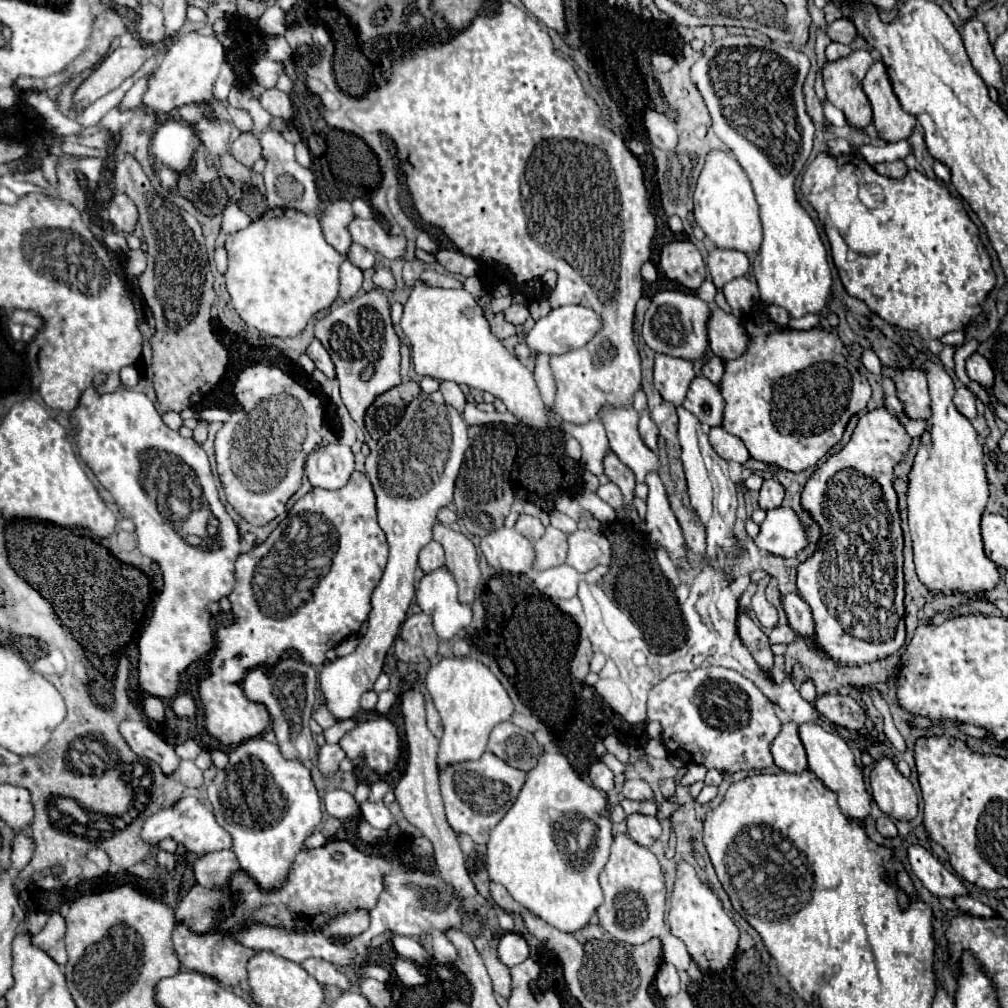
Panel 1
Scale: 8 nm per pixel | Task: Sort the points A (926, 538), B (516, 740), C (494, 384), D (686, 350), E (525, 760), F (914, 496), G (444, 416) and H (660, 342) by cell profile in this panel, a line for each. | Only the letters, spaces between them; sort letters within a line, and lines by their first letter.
A F
B E
C
D H
G

